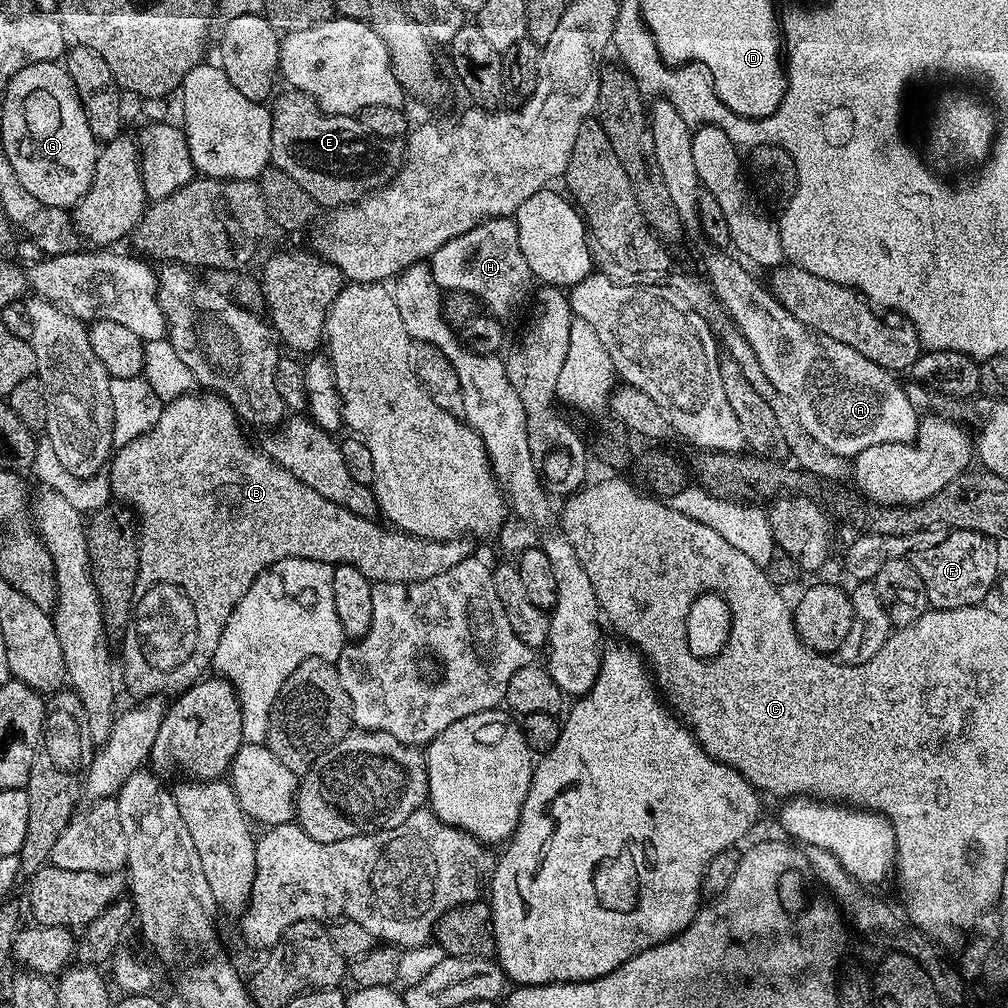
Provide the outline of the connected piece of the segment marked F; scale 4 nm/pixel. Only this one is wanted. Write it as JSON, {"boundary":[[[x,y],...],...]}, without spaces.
{"boundary":[[[952,530],[938,546],[912,552],[910,559],[914,570],[918,570],[918,578],[922,578],[922,586],[926,586],[929,605],[946,610],[983,605],[997,587],[1002,572],[1000,552],[996,548],[999,548],[997,541],[991,536],[974,530]]]}

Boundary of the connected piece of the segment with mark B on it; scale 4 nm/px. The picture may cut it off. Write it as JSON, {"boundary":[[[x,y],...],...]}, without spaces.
{"boundary":[[[195,394],[180,396],[163,405],[161,417],[149,432],[134,438],[128,445],[121,447],[115,455],[111,457],[110,467],[106,475],[109,478],[109,484],[112,487],[112,495],[121,505],[127,506],[134,513],[138,521],[138,578],[136,579],[136,595],[132,606],[132,615],[128,621],[128,627],[122,633],[124,639],[124,676],[122,672],[122,684],[128,687],[128,692],[132,698],[147,698],[149,696],[163,697],[164,692],[179,694],[185,692],[191,684],[205,675],[204,671],[212,668],[212,659],[214,650],[218,650],[218,638],[222,638],[222,630],[242,594],[250,590],[252,583],[269,568],[271,564],[276,564],[279,560],[286,558],[306,558],[314,562],[323,564],[352,564],[366,578],[377,584],[394,582],[395,584],[413,584],[422,582],[426,578],[434,578],[450,566],[458,566],[466,557],[473,555],[473,541],[468,538],[457,538],[454,540],[422,540],[418,536],[409,536],[407,532],[399,531],[391,526],[383,528],[380,524],[375,524],[375,519],[367,516],[359,516],[334,502],[330,498],[322,498],[318,490],[306,486],[290,470],[286,470],[278,462],[274,462],[259,447],[251,448],[248,440],[244,437],[244,432],[240,429],[240,420],[237,409],[233,408],[231,402],[225,400],[220,394],[200,394],[204,396],[196,397]]]}

